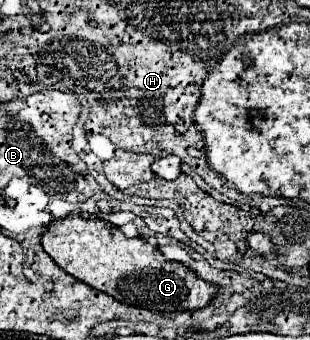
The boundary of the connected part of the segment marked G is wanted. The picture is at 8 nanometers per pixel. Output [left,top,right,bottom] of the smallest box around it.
[42,215,218,311]

